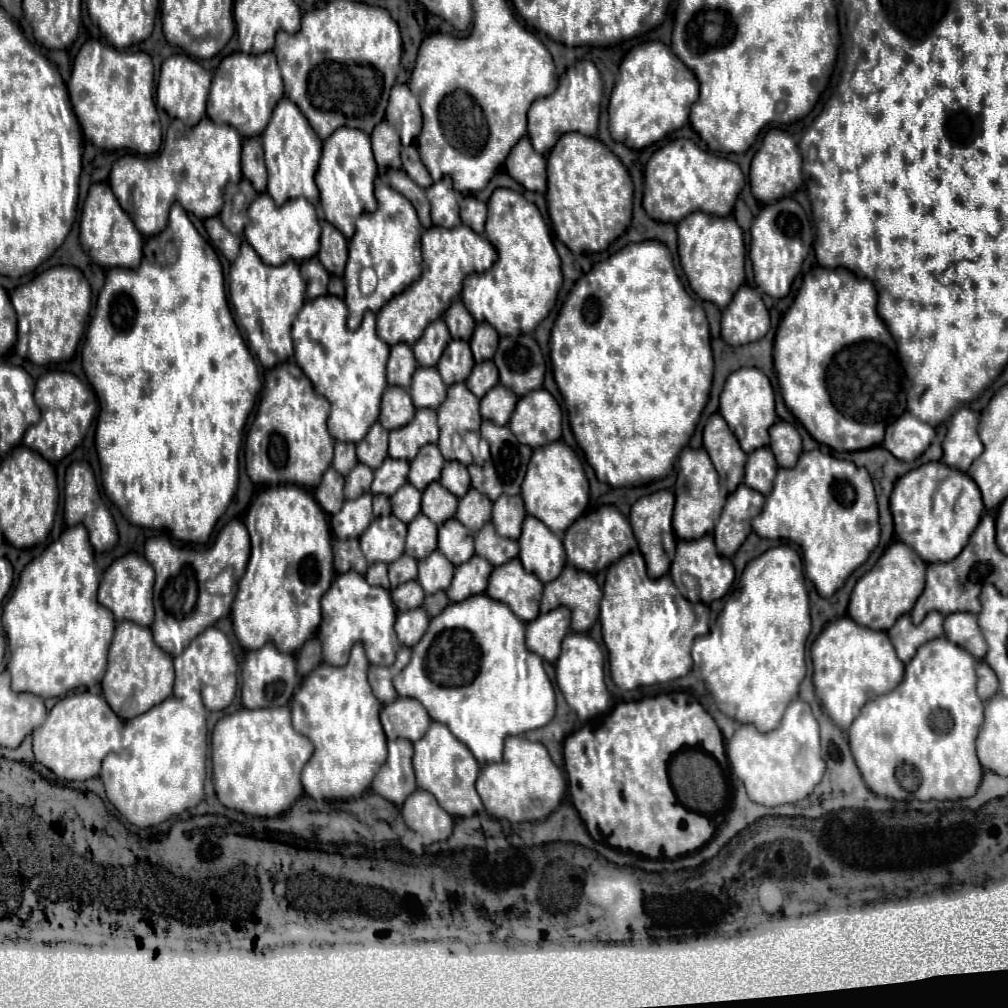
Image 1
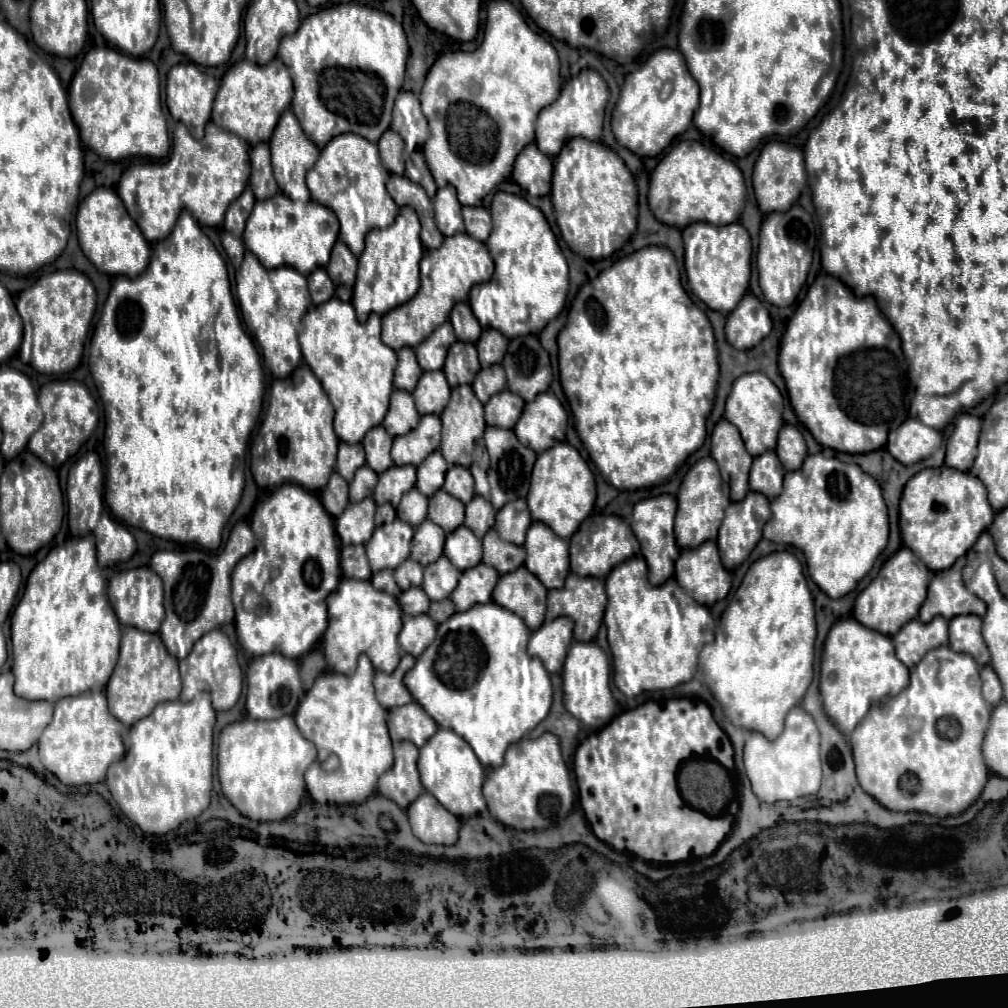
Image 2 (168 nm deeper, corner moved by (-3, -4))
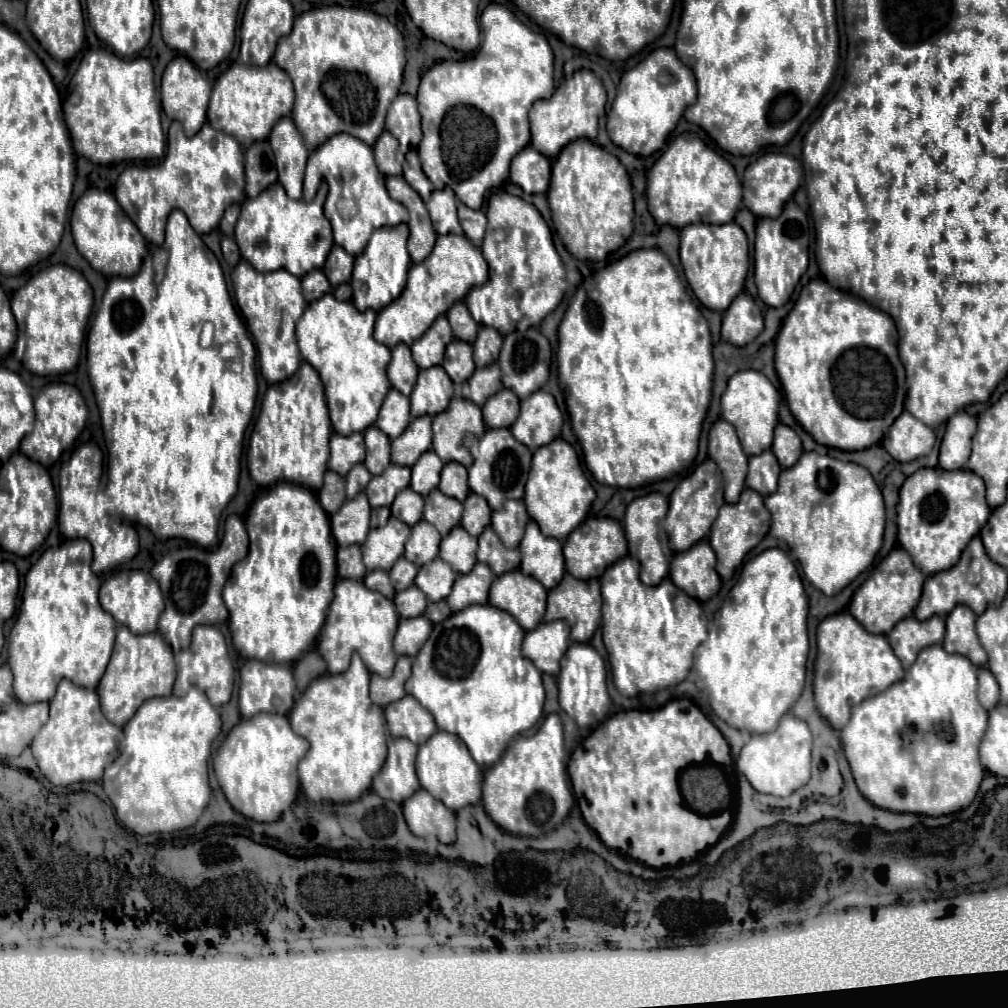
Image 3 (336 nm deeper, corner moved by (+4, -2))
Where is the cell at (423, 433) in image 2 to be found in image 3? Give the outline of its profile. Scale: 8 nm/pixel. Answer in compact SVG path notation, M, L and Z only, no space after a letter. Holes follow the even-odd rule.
M422 415L412 419L410 427L398 437L392 439L392 463L412 467L418 457L430 449L432 443L432 417Z

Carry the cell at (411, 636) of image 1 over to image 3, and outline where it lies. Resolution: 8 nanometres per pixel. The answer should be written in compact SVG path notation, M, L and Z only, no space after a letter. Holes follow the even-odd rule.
M420 615L414 619L400 619L398 631L394 637L394 651L396 655L410 655L414 657L418 653L418 647L428 639L432 623Z

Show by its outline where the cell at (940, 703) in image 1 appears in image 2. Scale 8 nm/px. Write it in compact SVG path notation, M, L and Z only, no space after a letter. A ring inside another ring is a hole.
M947 645L931 649L921 659L921 663L911 671L911 683L897 697L889 699L885 705L877 705L877 707L869 709L865 721L861 721L861 725L857 725L857 729L851 733L851 747L853 747L859 785L863 787L865 793L869 793L873 799L877 799L883 807L887 807L891 811L919 811L919 813L929 813L935 817L949 817L949 815L963 813L969 805L973 805L977 801L977 797L981 795L981 791L987 783L987 777L989 777L987 765L981 755L981 741L985 737L985 729L989 727L989 717L991 717L991 705L981 697L979 665L973 661L973 657L969 657L965 653L953 653Z

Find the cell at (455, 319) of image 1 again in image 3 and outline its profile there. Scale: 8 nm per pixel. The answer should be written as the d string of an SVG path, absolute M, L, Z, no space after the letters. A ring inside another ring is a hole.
M462 301L454 303L454 307L450 307L446 317L450 321L450 327L452 327L456 339L466 341L466 343L474 343L476 333L478 333L478 323L474 323L474 319L470 319L470 313Z

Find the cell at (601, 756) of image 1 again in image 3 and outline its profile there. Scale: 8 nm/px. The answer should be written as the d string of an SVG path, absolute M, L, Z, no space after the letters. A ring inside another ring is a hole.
M674 699L674 701L668 701L664 707L658 707L658 709L648 709L648 711L630 709L630 711L620 711L620 713L612 715L610 719L606 719L606 721L604 721L598 729L594 729L592 735L588 735L588 737L582 741L582 745L572 753L570 763L568 763L568 773L570 773L570 779L572 779L574 797L576 797L576 801L578 801L578 807L580 807L580 811L582 811L582 817L586 819L588 827L598 833L598 837L604 841L604 845L610 847L610 849L616 849L616 851L622 853L622 855L628 855L628 857L632 857L632 859L644 863L644 865L648 865L648 867L656 867L656 869L658 869L658 867L662 867L662 865L676 865L676 863L680 863L680 861L690 861L690 859L694 859L698 853L706 851L710 845L716 845L718 839L720 839L720 835L728 829L728 825L730 825L730 821L732 821L732 815L730 815L728 811L724 811L724 813L720 813L720 815L716 815L716 817L702 817L702 815L692 813L690 809L686 809L686 807L682 805L682 795L680 795L678 781L676 781L678 771L680 771L684 765L688 765L688 763L703 763L706 757L713 759L714 764L724 767L727 765L727 768L732 767L733 764L726 739L724 739L722 733L708 721L707 716L701 711L698 705L692 701L688 701L688 699Z

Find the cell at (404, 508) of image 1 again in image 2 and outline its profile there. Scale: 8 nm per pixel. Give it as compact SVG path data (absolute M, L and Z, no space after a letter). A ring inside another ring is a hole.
M411 489L397 505L397 517L417 527L427 517L427 497L423 493L417 493L417 489Z

